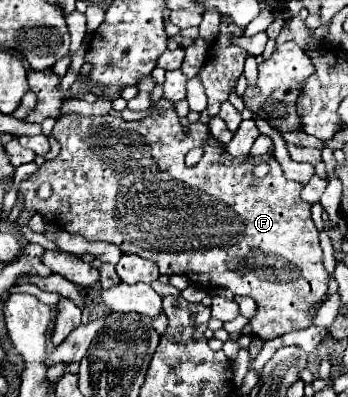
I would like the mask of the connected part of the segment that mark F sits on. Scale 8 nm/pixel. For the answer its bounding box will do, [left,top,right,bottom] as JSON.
[20,99,328,341]

